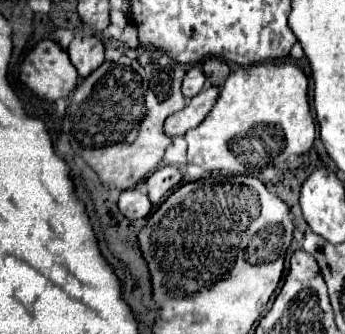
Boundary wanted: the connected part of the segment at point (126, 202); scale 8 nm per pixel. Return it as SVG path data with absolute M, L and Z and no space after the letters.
M126 189L120 195L118 209L128 219L142 219L142 217L146 217L150 213L152 203L148 201L146 193L142 193L140 189Z

